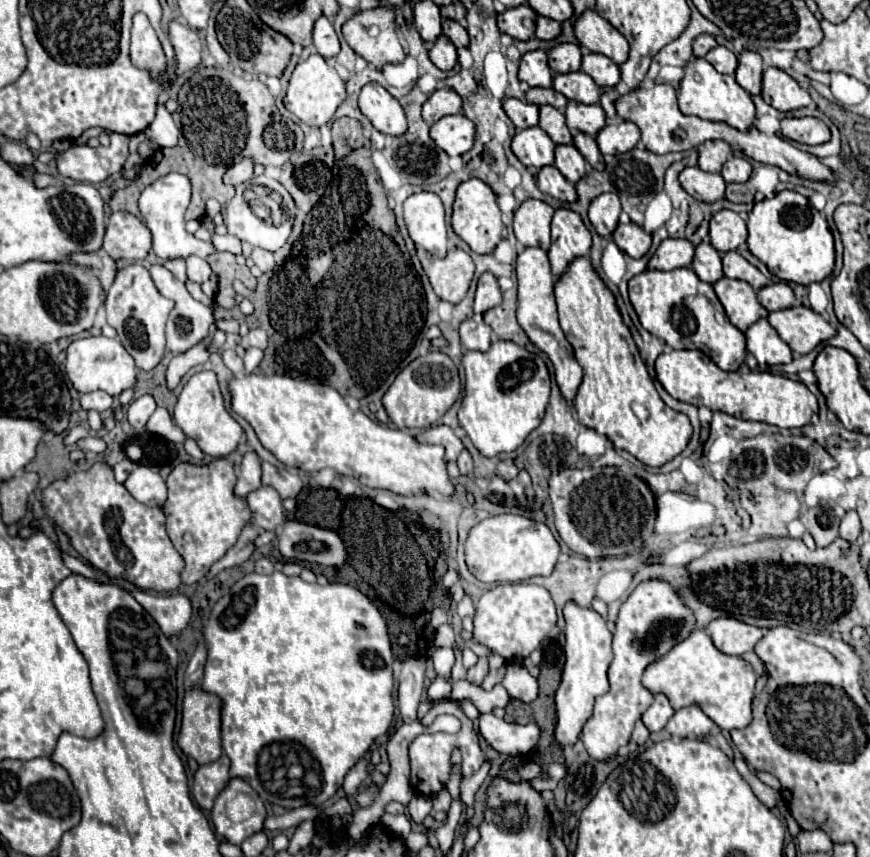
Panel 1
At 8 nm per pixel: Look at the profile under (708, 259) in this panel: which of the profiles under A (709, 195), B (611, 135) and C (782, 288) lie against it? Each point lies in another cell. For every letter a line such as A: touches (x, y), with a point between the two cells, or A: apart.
A: apart
B: apart
C: apart

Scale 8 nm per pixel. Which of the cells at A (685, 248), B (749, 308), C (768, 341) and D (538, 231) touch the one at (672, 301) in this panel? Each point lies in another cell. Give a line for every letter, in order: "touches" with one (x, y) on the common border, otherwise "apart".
A: touches (669, 270)
B: touches (725, 311)
C: touches (746, 342)
D: apart

